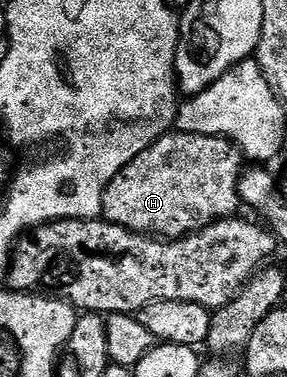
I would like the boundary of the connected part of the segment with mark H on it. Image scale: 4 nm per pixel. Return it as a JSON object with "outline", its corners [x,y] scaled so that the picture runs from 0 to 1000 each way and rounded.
{"outline":[[[620,347],[571,353],[380,485],[359,520],[359,576],[460,618],[509,618],[571,634],[655,629],[662,618],[690,618],[742,589],[784,586],[836,562],[826,483],[850,446],[854,419],[829,387],[780,363]]]}

